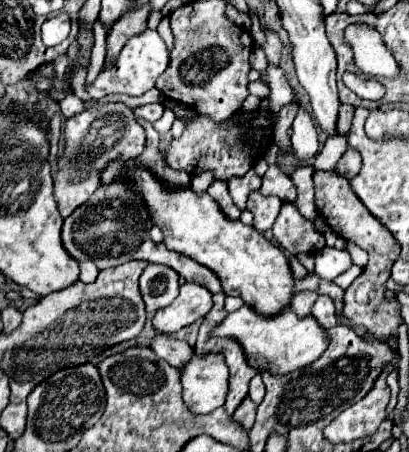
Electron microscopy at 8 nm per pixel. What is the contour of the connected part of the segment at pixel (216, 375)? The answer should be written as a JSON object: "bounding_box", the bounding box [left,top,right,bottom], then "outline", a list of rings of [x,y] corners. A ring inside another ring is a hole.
{"bounding_box":[180,352,228,414],"outline":[[[208,352],[208,354],[192,354],[192,358],[180,368],[180,382],[182,382],[182,398],[186,406],[194,414],[210,414],[220,408],[228,396],[228,366],[222,352]]]}

